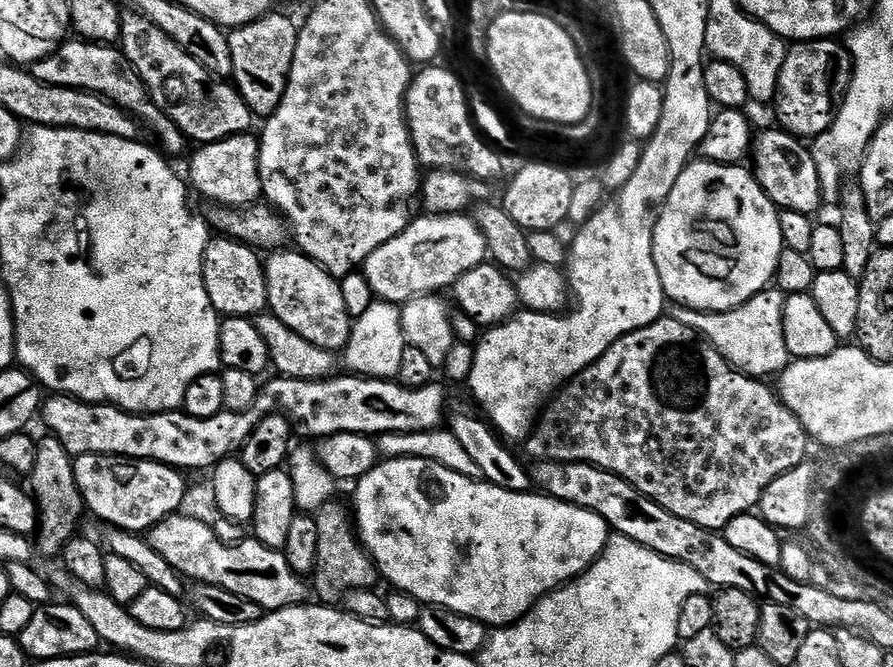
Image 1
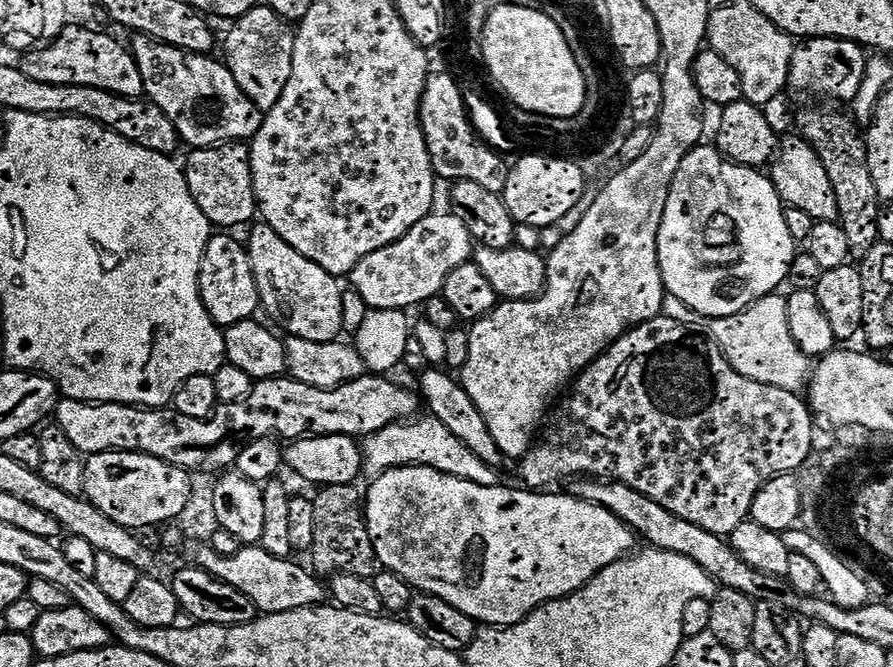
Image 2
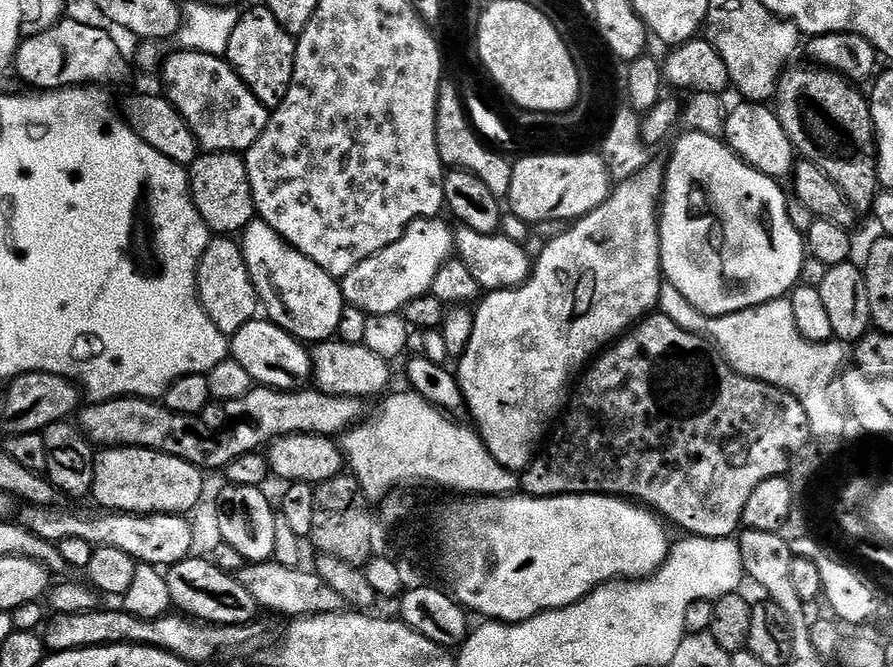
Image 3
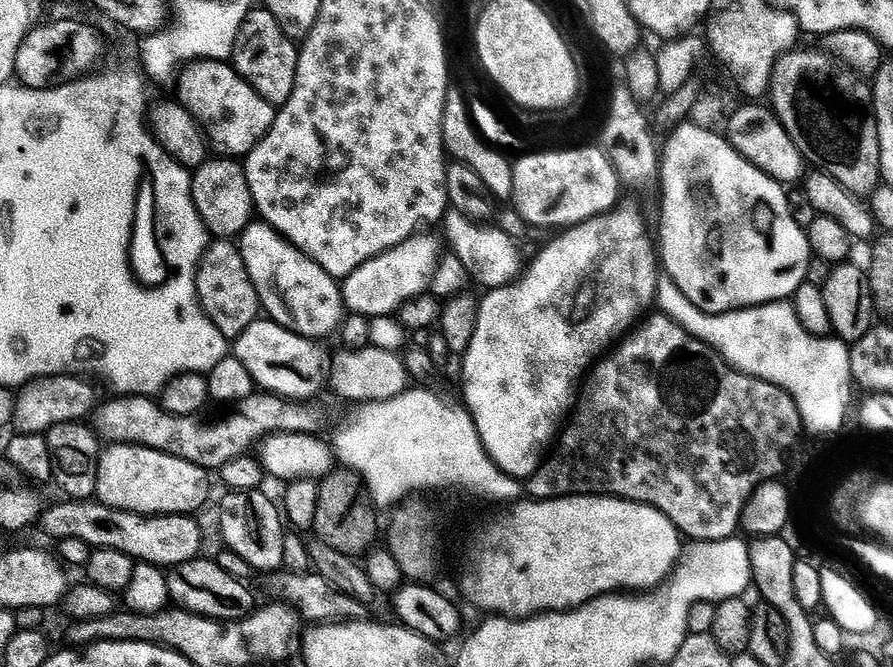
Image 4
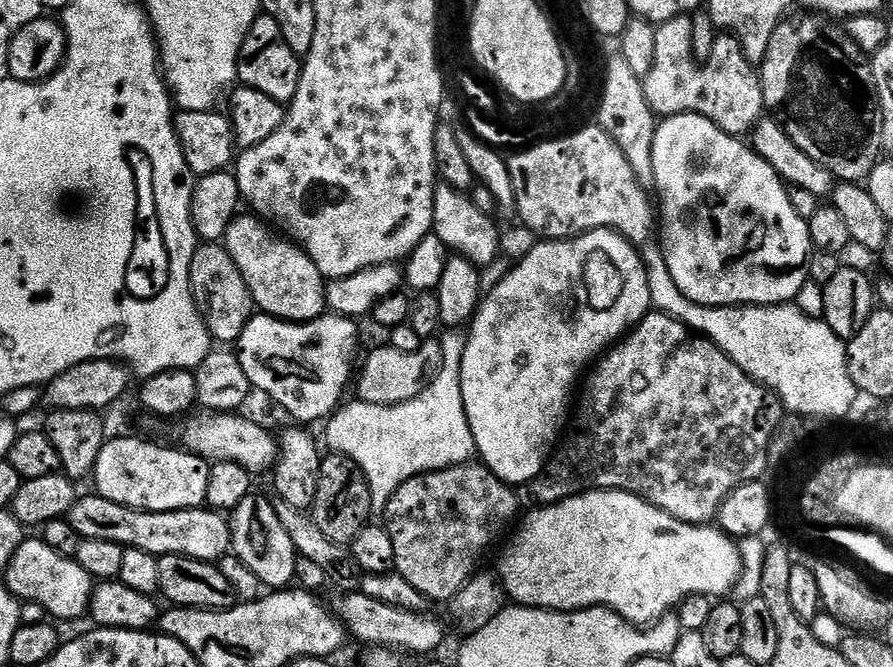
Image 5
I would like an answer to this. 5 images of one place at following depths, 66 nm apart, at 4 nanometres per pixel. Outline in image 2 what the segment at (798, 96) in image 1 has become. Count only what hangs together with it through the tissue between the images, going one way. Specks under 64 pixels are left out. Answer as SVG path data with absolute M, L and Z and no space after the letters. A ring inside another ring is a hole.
M818 36L801 43L794 50L788 74L788 88L796 91L800 96L812 96L815 92L825 92L828 96L837 96L840 100L851 102L855 100L862 86L865 67L865 49L856 41Z

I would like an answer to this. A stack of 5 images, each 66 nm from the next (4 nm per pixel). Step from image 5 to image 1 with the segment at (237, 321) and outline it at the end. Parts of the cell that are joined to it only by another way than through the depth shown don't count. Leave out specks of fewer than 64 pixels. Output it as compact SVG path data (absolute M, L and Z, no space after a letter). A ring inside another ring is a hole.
M216 238L204 255L206 294L210 294L212 309L221 317L255 318L268 308L268 283L264 277L265 261L251 244L231 238Z

